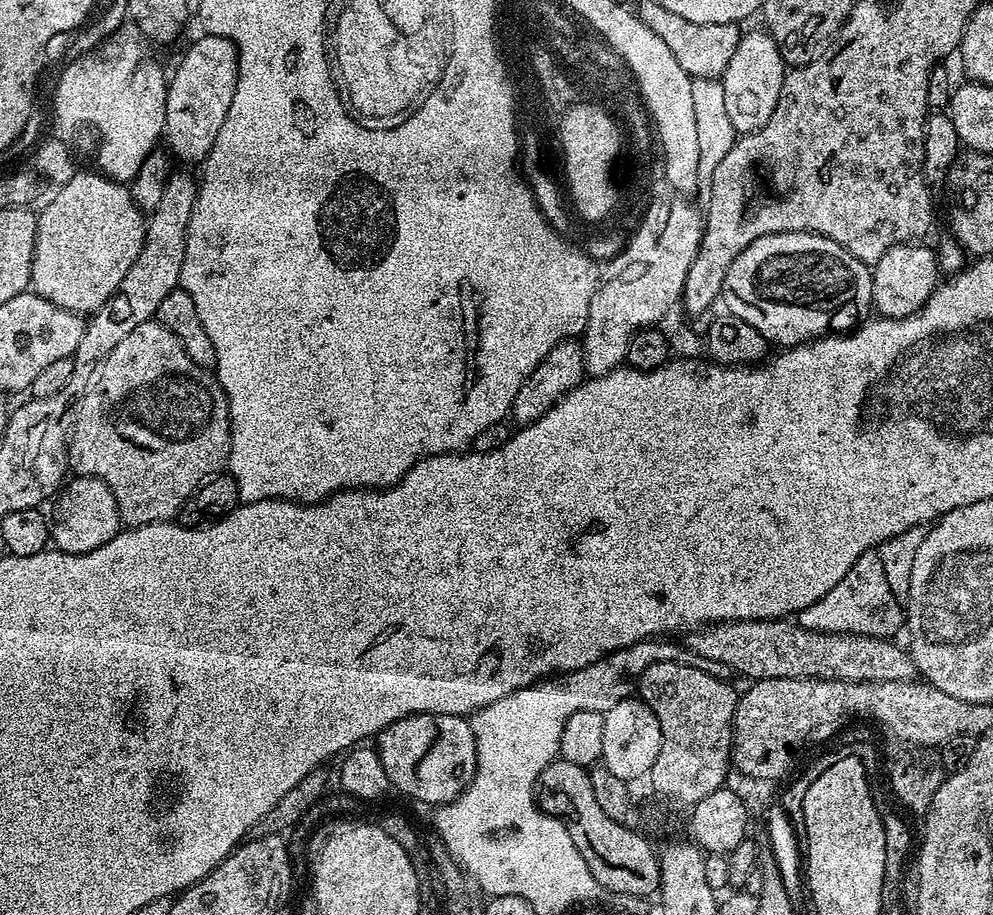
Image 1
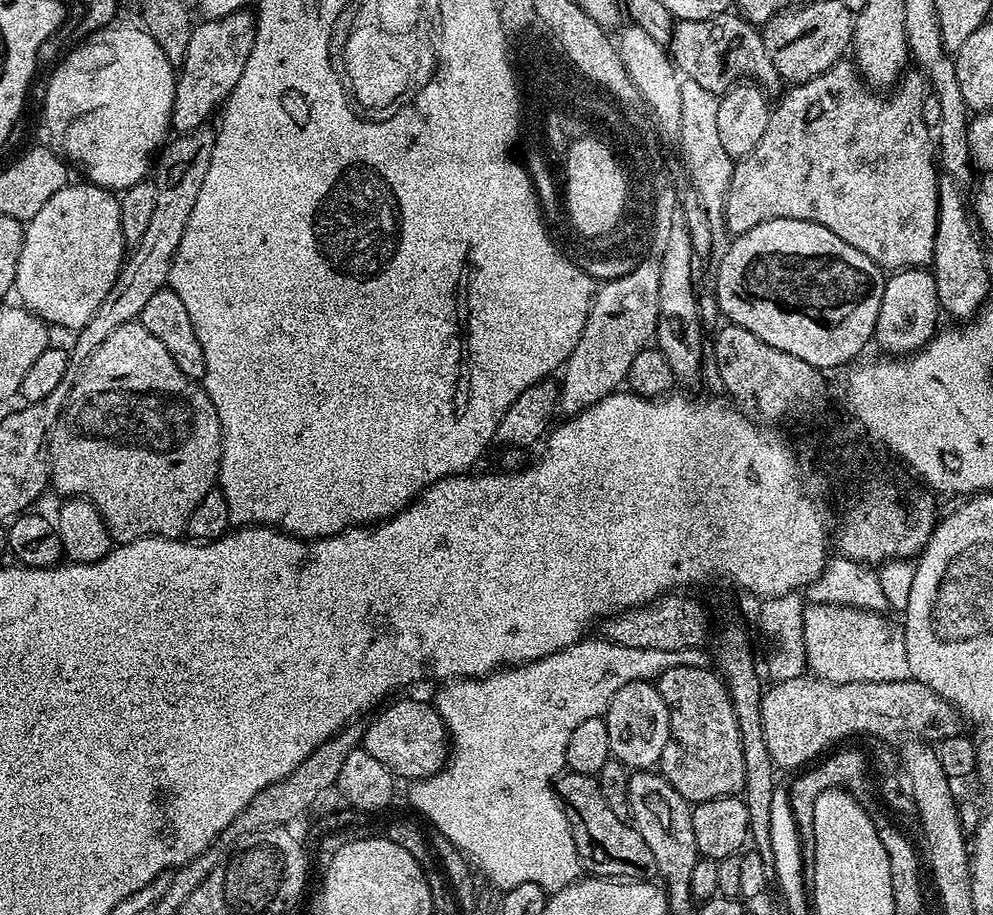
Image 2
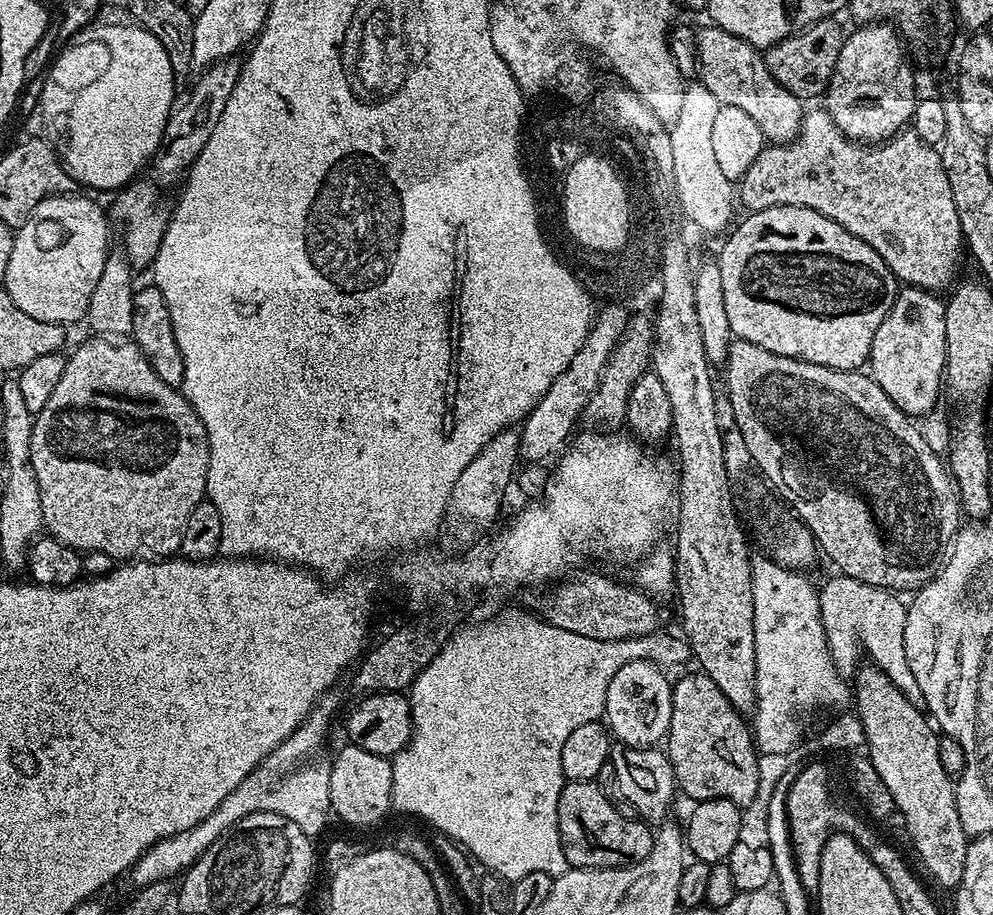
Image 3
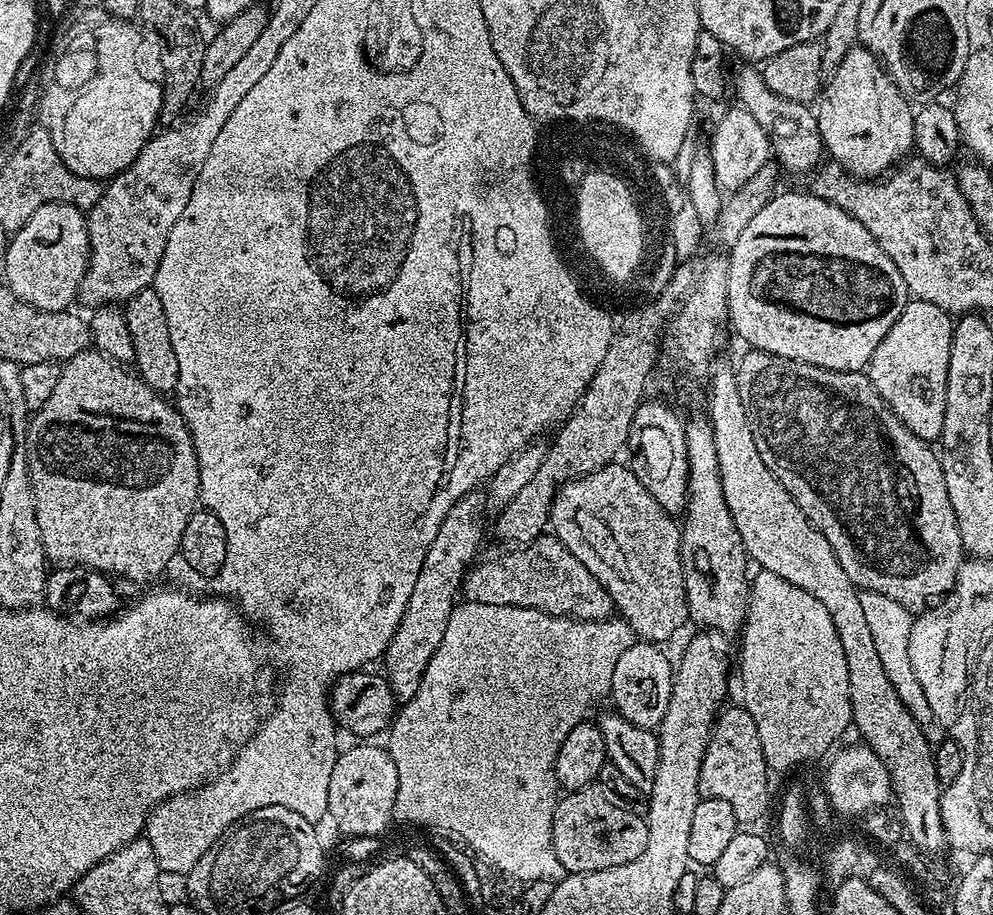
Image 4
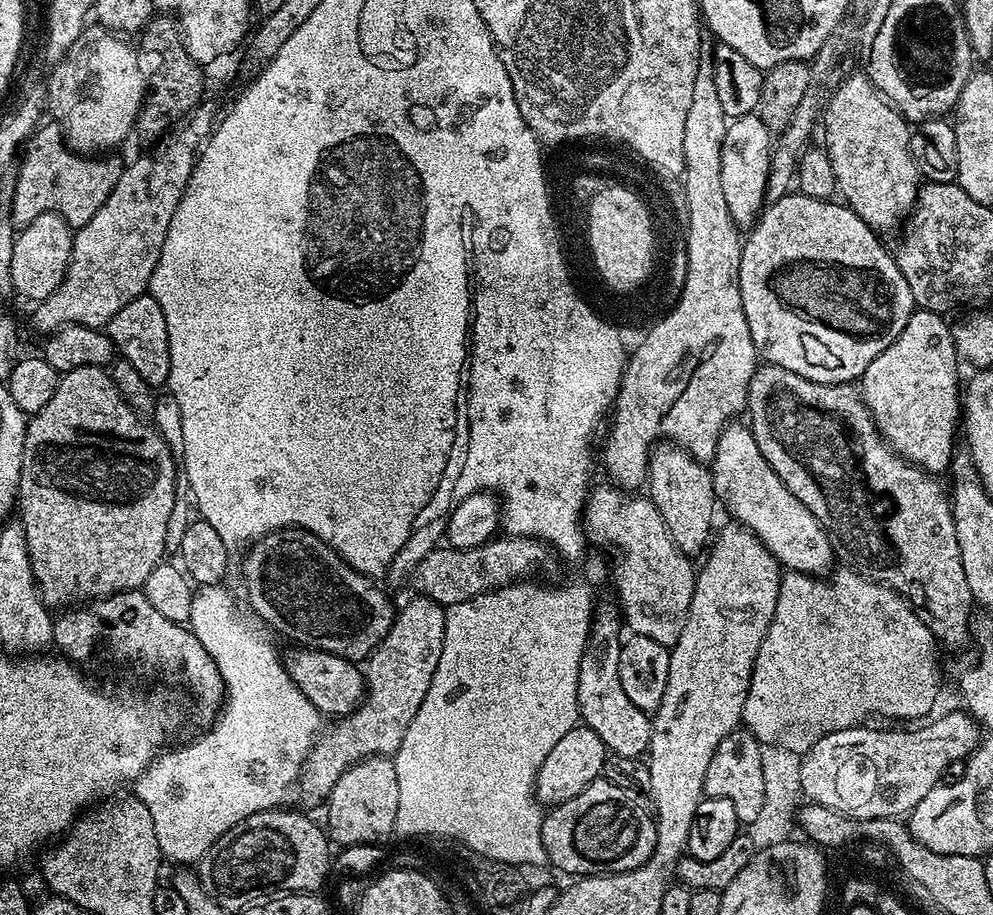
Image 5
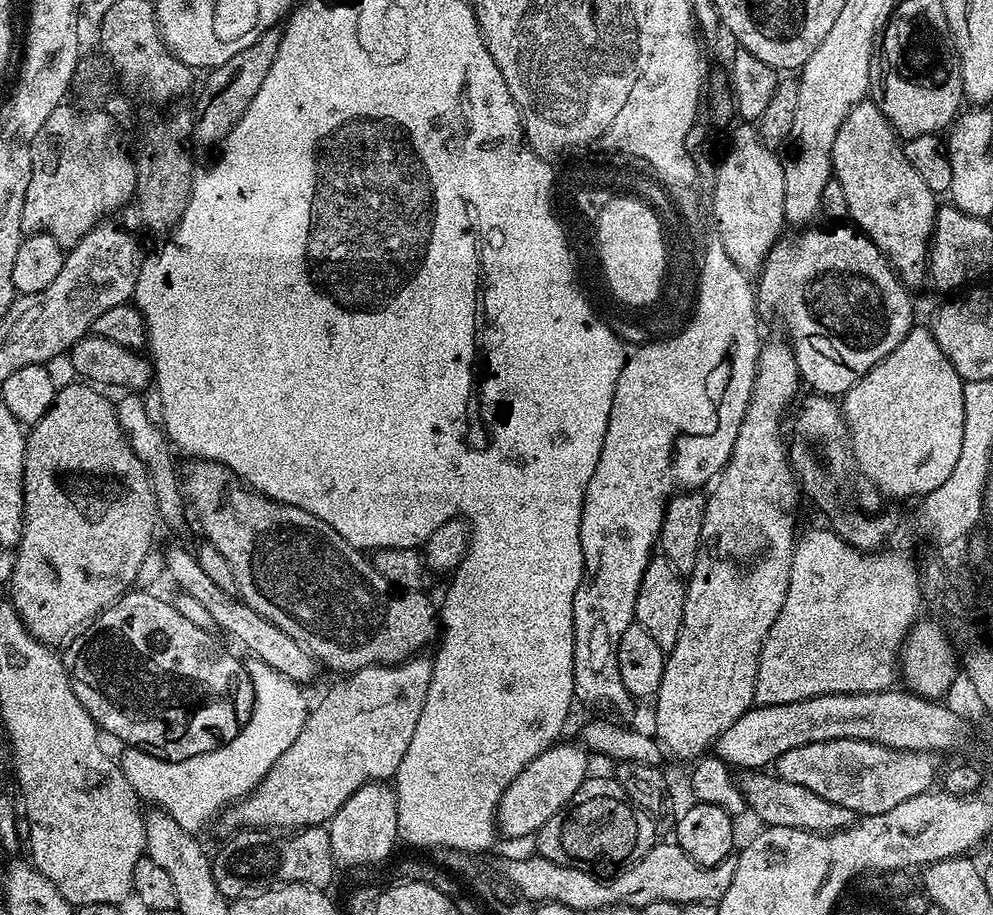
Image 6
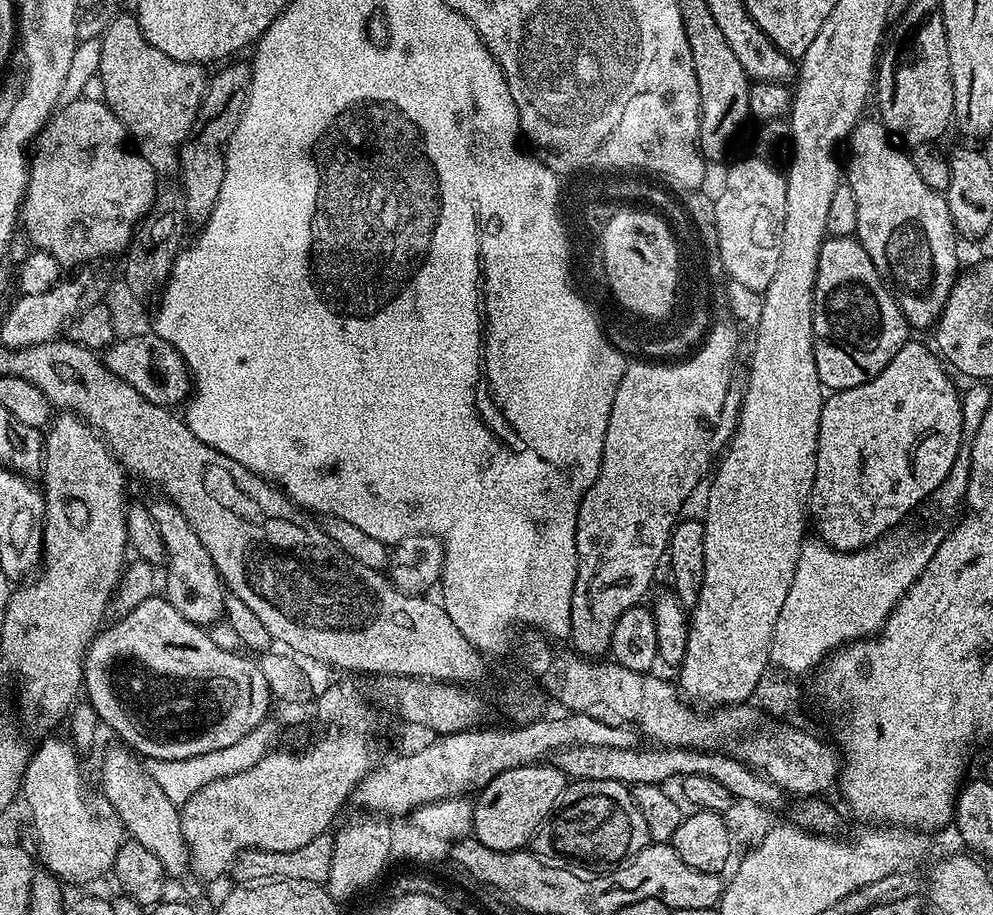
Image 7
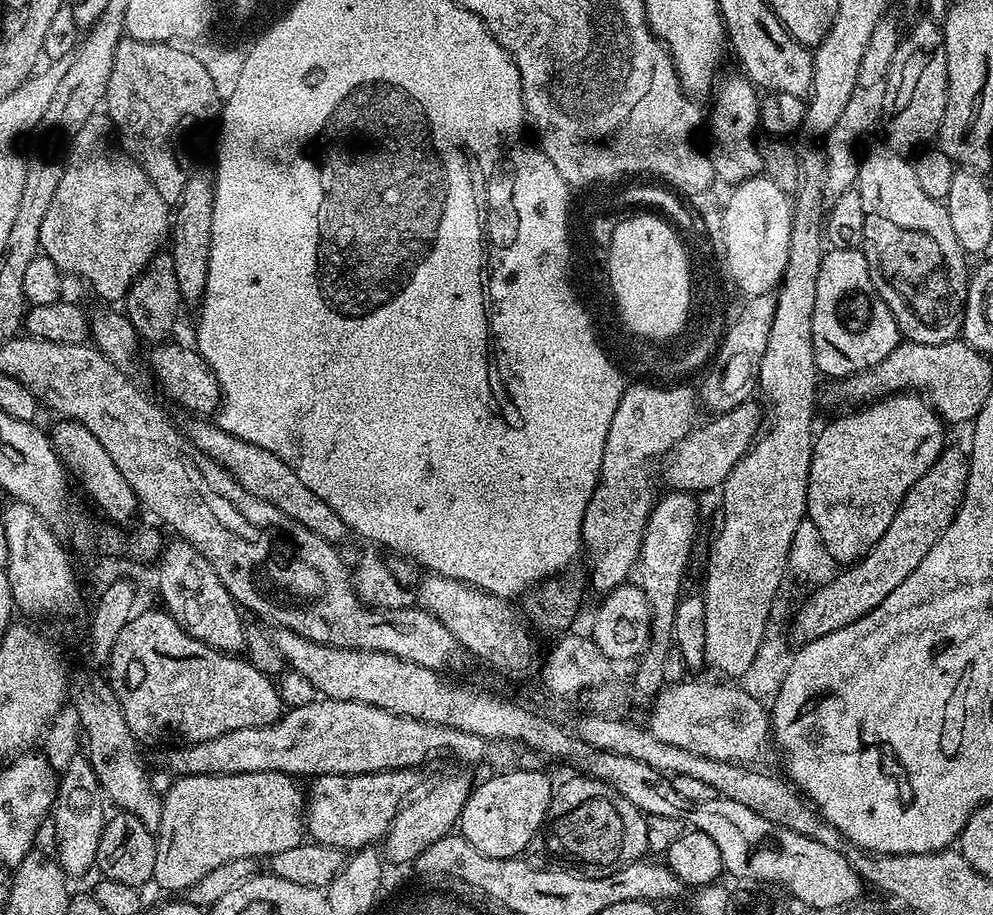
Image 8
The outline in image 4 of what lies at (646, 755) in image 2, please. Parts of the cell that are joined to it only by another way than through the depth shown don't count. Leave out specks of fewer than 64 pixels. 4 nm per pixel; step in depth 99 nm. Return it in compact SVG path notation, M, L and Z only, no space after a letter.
M633 642L630 650L624 651L622 658L618 658L618 666L614 666L610 689L610 700L616 703L613 704L615 711L630 722L634 722L634 726L642 726L653 730L659 729L662 718L666 714L666 706L670 702L670 694L672 693L672 677L674 675L673 661L668 661L667 654L660 648L663 647L656 642Z

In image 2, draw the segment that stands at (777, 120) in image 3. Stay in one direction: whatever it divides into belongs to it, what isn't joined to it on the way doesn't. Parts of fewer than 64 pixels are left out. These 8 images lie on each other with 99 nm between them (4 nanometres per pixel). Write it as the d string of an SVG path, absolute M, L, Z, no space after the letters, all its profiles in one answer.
M732 10L710 18L676 20L672 29L670 55L687 79L698 82L702 90L713 94L727 92L741 78L747 78L768 90L781 83L778 70L774 70L774 62L770 62L770 54L766 54L763 35L751 20L745 20Z

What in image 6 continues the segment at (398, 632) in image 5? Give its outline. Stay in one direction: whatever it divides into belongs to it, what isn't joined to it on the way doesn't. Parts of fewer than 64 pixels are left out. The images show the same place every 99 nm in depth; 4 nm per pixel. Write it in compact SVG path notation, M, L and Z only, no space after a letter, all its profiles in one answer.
M428 654L410 656L407 660L401 660L399 664L372 664L368 668L349 672L343 678L337 679L340 681L317 704L315 701L314 707L309 711L306 722L298 734L298 738L294 738L294 746L290 746L290 750L286 750L286 754L282 754L282 758L278 758L278 762L274 762L274 766L268 771L266 778L262 778L262 782L251 794L236 801L223 813L222 820L225 820L228 824L240 824L236 826L244 830L299 830L301 828L324 826L331 820L333 814L340 809L342 802L346 802L346 798L350 798L350 794L354 794L354 790L358 790L363 784L369 782L391 781L395 777L402 758L406 758L406 750L410 750L410 740L414 735L414 730L418 727L418 718L422 714L422 706L426 706L426 694L427 687L430 686L433 657L424 655Z

